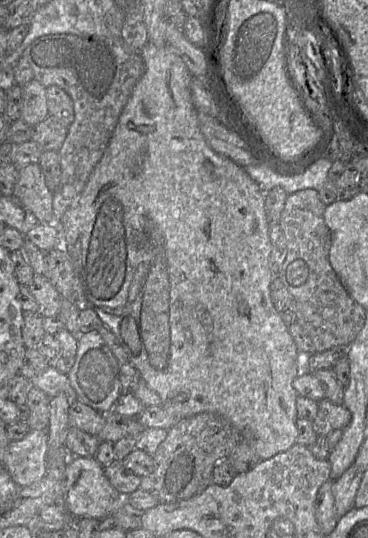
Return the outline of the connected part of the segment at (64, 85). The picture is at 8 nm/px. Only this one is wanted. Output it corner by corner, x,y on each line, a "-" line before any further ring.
46,35
34,40
22,57
29,62
34,79
45,88
53,85
62,88
74,105
74,120
58,151
61,179
52,199
54,223
58,223
80,196
101,159
133,88
144,74
145,65
139,52
130,50
122,37

